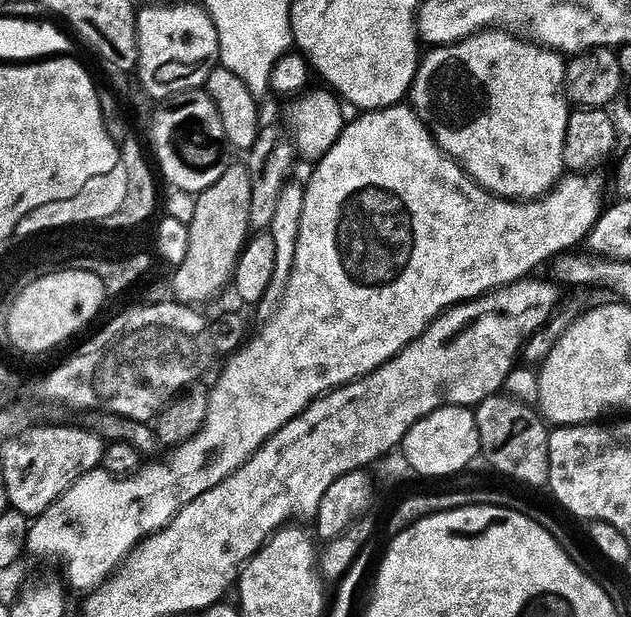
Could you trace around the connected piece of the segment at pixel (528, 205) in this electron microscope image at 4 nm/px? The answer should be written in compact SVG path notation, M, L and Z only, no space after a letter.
M409 104L389 106L386 110L372 110L358 116L343 130L342 135L336 140L336 144L323 158L318 159L313 167L314 175L310 182L305 183L306 195L304 196L304 220L300 220L300 240L296 244L296 260L294 271L290 277L290 283L286 294L282 297L282 304L273 311L270 323L259 332L258 338L252 337L242 346L237 353L229 355L226 367L218 378L218 383L213 384L209 391L210 407L207 410L205 425L183 444L173 447L165 460L161 458L149 461L141 465L138 470L130 475L120 476L110 474L101 468L86 473L78 481L79 490L73 490L66 494L65 501L54 502L38 518L33 519L30 527L28 550L38 558L50 558L53 554L62 554L64 561L68 562L70 578L74 586L81 592L89 592L96 586L101 586L122 565L123 560L146 537L169 526L171 520L188 503L194 502L204 492L208 492L222 479L238 471L248 459L257 452L262 445L271 438L276 431L284 428L297 415L302 414L312 405L317 398L323 397L339 386L347 386L358 379L366 378L388 361L392 361L406 346L412 344L420 337L431 324L446 311L470 302L474 299L493 294L503 286L512 285L522 279L529 279L534 269L541 262L555 256L559 257L565 252L573 251L580 243L585 243L595 224L601 218L604 211L604 178L596 172L574 172L567 175L557 186L543 198L533 200L511 200L500 198L497 194L491 194L484 187L478 185L453 158L442 151L433 130L423 122L417 110Z

